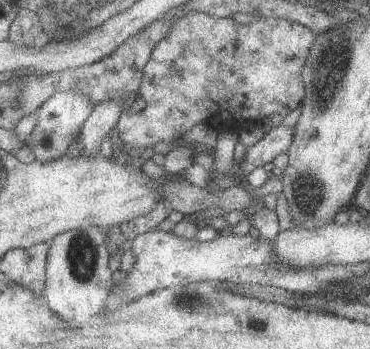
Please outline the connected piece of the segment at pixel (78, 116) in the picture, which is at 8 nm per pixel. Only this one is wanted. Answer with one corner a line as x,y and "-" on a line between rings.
61,91
54,94
37,110
38,125
32,132
27,144
39,162
55,162
68,153
68,148
78,143
81,131
96,105
85,95

